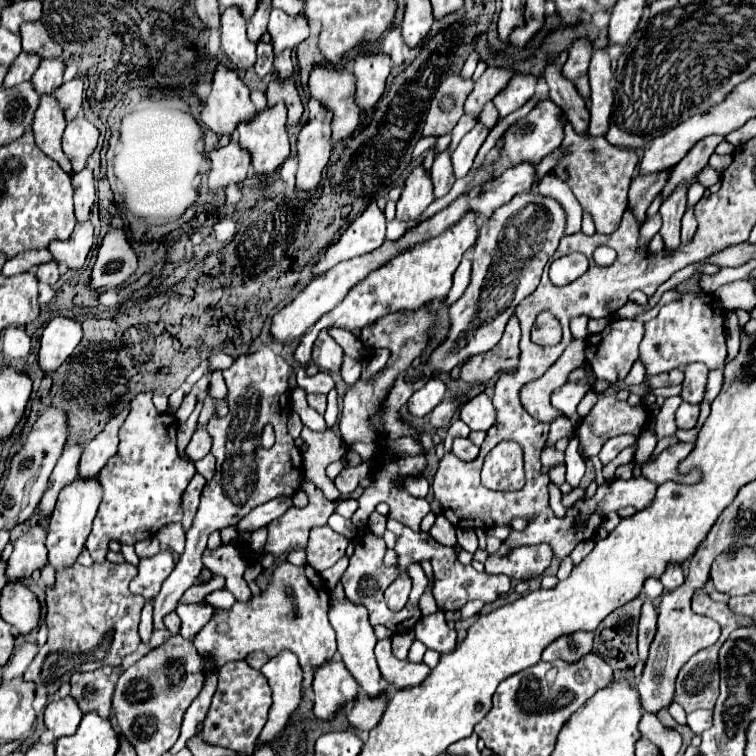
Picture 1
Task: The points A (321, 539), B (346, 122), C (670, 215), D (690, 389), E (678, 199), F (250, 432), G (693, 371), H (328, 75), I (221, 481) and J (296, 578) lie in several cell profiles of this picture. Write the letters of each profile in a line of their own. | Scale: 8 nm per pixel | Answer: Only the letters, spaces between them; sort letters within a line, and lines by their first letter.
A
B H
C E
D G
F I
J

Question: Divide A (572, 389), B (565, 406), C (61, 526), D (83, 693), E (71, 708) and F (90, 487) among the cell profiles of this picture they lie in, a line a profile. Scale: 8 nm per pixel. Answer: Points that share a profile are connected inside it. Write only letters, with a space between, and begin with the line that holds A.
A B
C F
D
E

